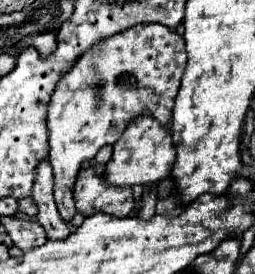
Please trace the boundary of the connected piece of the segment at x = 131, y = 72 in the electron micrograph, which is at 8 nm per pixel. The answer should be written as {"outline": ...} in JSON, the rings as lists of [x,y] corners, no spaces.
{"outline":[[[137,24],[85,50],[85,54],[81,54],[81,58],[61,76],[47,106],[47,130],[49,162],[55,176],[53,194],[67,226],[71,226],[77,212],[71,188],[81,164],[93,160],[99,148],[115,144],[123,130],[141,114],[149,114],[157,118],[161,126],[169,126],[185,66],[185,40],[179,32],[163,24]]]}

